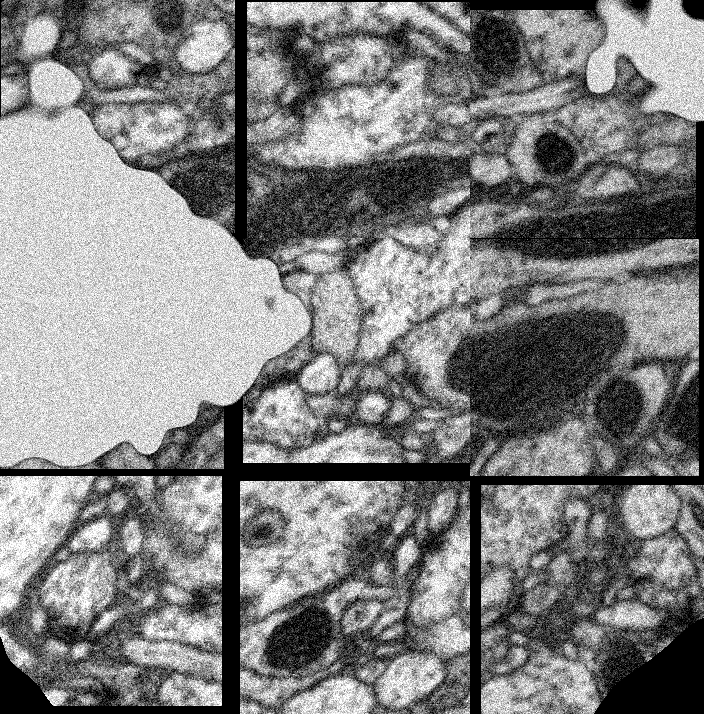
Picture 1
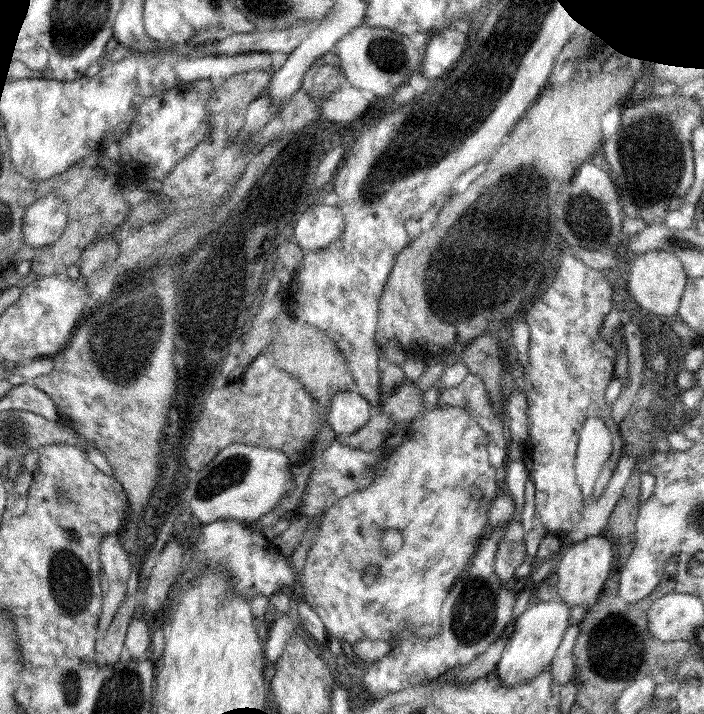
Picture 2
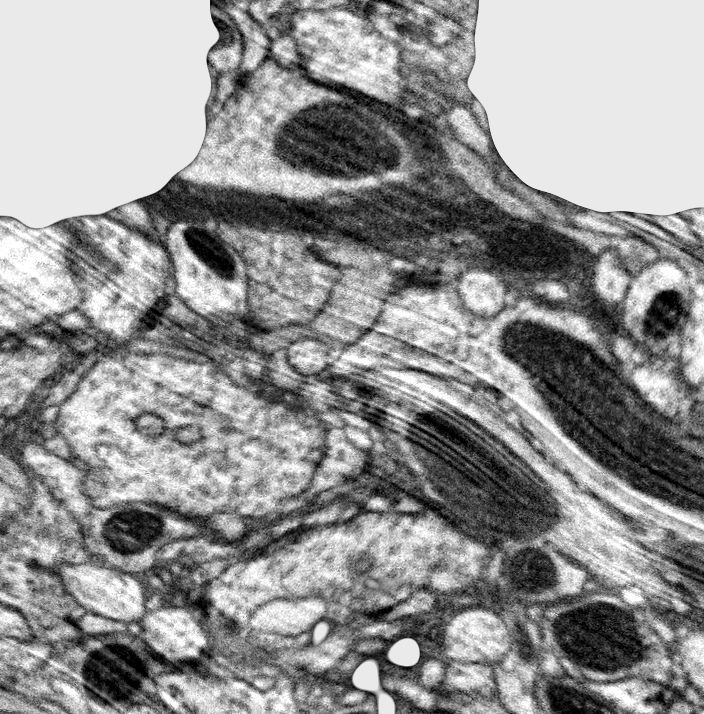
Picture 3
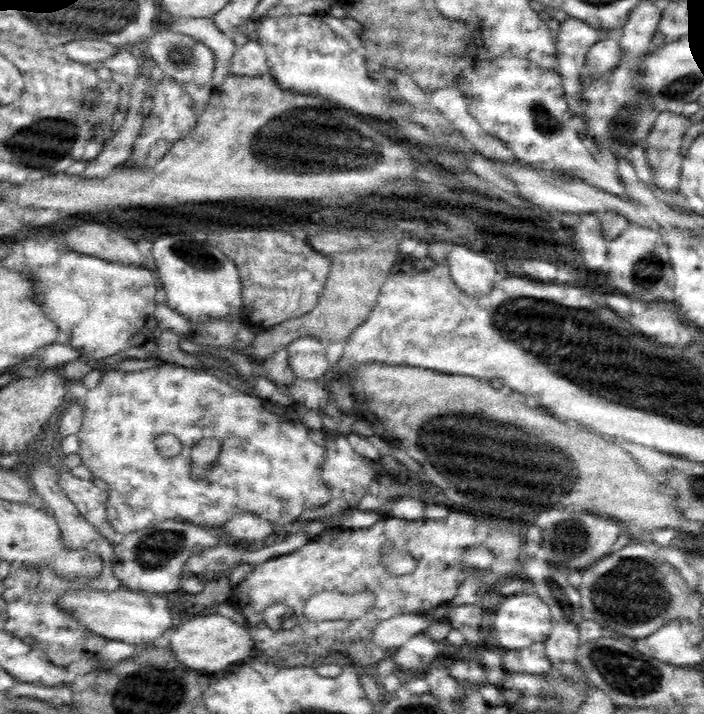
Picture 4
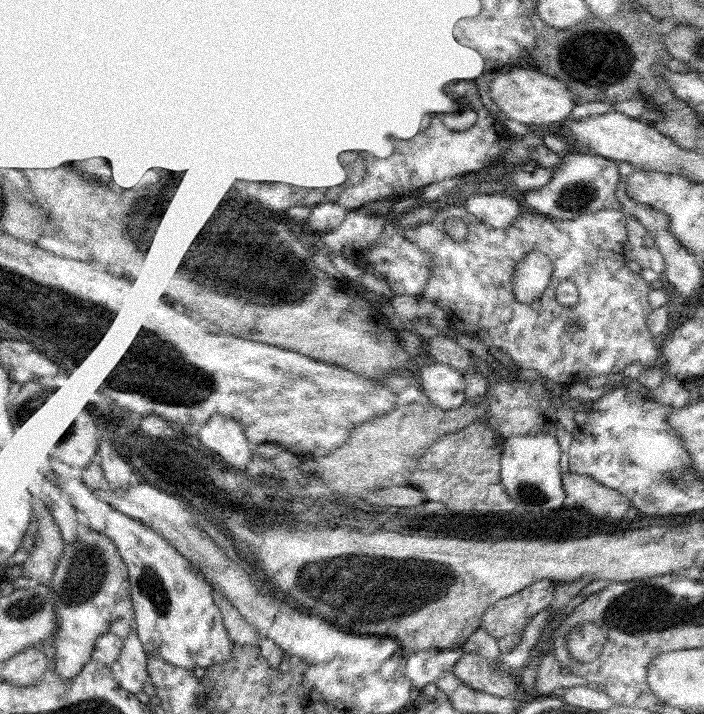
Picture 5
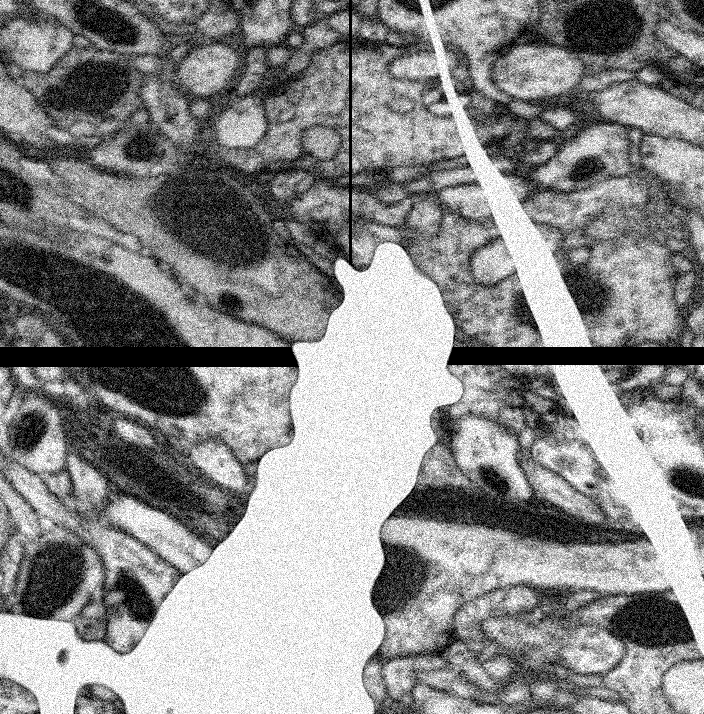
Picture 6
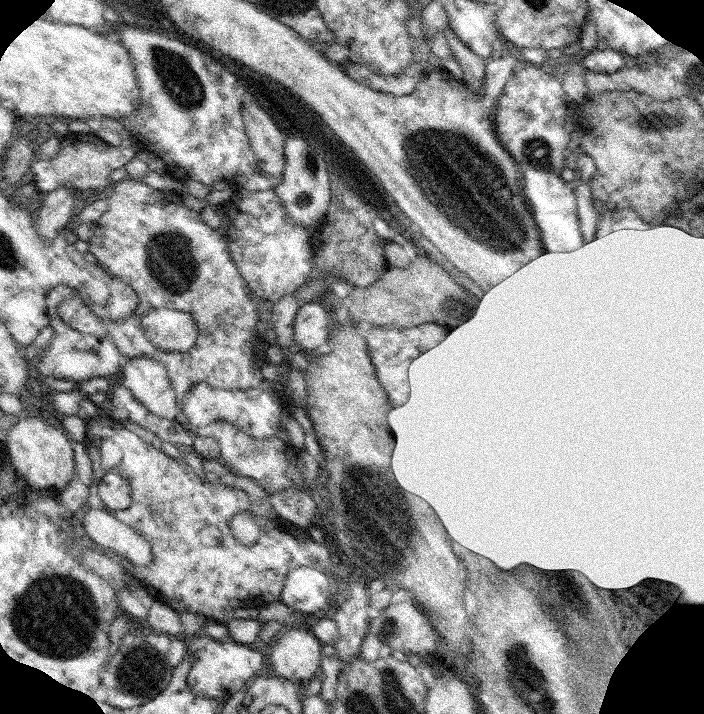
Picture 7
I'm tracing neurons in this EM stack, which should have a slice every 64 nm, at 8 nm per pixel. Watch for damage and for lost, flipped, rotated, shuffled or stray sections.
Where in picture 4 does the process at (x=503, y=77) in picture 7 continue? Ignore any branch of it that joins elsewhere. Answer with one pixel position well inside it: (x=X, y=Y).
(x=251, y=59)

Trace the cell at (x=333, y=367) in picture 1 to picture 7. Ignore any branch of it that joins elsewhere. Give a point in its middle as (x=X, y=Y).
(x=312, y=329)

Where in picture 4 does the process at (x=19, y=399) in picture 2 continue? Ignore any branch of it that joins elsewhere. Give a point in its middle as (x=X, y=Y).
(x=203, y=28)

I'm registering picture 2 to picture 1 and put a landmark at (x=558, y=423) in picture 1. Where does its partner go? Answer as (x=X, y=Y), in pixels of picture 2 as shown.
(x=554, y=268)

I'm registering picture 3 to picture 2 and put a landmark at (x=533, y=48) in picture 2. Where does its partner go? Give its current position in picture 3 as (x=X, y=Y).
(x=675, y=509)

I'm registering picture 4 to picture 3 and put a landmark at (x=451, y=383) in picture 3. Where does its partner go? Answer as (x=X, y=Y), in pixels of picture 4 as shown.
(x=453, y=377)

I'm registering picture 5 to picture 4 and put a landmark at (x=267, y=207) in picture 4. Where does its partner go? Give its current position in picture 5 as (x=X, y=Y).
(x=453, y=531)

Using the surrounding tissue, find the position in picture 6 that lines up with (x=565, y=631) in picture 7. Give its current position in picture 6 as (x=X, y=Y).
(x=6, y=241)

